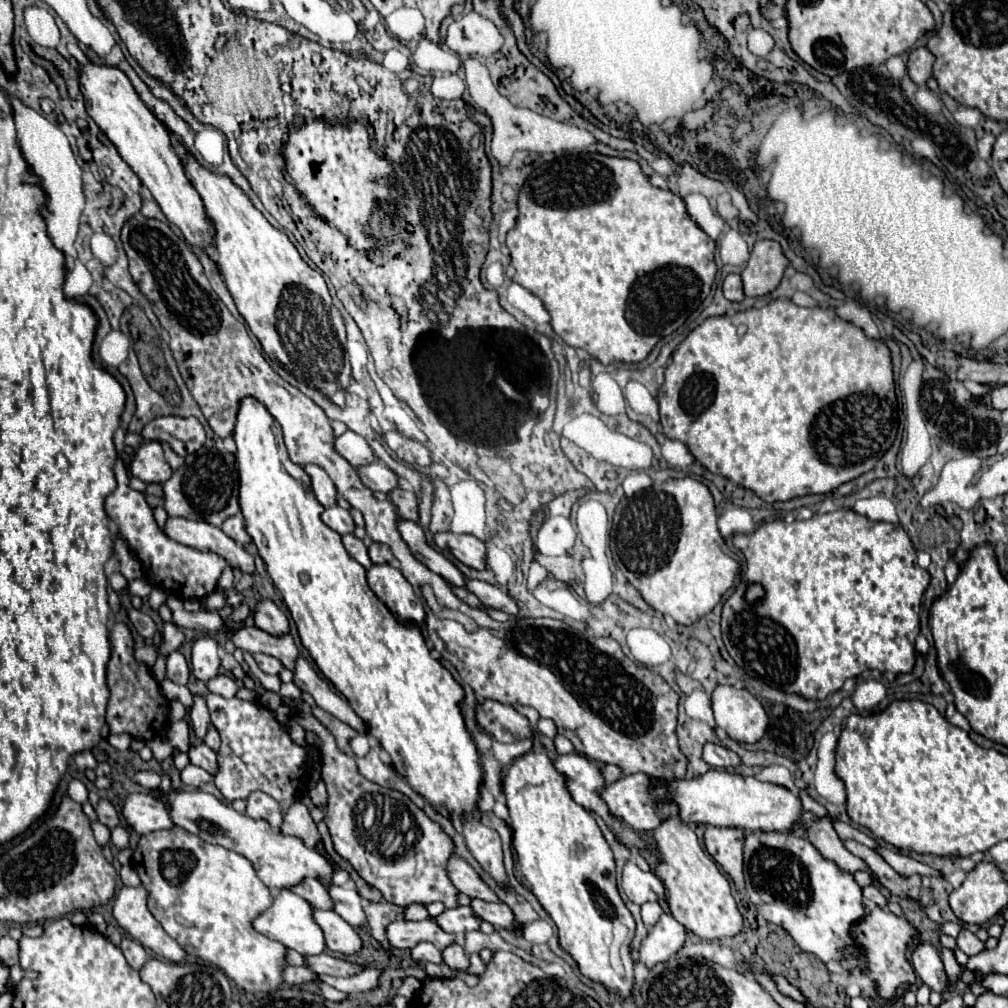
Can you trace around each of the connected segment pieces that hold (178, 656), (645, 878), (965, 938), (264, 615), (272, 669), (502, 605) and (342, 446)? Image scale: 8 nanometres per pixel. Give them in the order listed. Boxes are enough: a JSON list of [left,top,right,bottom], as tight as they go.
[[167,650,189,684],[621,862,665,904],[957,928,985,956],[255,600,289,636],[255,654,283,674],[465,580,519,616],[335,430,377,468]]

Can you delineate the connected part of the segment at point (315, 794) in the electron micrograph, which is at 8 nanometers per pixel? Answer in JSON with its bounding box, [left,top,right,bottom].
[309,782,327,810]

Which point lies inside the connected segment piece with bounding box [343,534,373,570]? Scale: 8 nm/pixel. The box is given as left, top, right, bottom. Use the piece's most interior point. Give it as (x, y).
(355, 547)

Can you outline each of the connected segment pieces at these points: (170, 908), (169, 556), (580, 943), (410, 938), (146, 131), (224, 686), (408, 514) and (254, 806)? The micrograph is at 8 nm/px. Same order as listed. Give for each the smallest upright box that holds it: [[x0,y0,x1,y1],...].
[[133,826,287,994],[105,458,229,600],[503,750,635,998],[387,918,457,950],[79,60,215,250],[207,674,237,698],[389,488,419,522],[247,792,283,832]]

